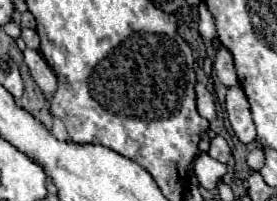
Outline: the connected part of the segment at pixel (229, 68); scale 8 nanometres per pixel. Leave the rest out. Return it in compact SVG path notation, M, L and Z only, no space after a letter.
M221 47L217 51L217 59L215 59L215 73L219 77L219 81L225 85L225 87L233 87L239 83L237 79L237 73L235 73L235 65L233 65L233 55Z

